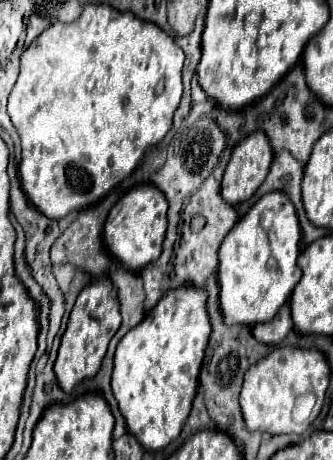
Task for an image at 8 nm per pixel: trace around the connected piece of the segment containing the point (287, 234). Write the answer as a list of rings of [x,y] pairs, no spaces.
[[[265,194],[227,234],[219,250],[219,308],[227,324],[255,326],[269,322],[279,306],[289,300],[291,290],[301,280],[301,268],[297,266],[301,228],[295,208],[287,194]]]

